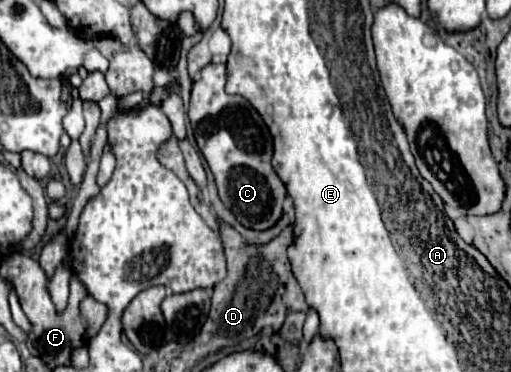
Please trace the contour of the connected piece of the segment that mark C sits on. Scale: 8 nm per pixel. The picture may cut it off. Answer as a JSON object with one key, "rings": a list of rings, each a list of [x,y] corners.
{"rings":[[[216,63],[206,65],[202,69],[200,81],[196,81],[192,87],[188,117],[190,117],[194,135],[196,135],[196,143],[216,179],[216,187],[218,187],[218,195],[222,203],[236,215],[240,225],[248,229],[256,229],[256,231],[266,231],[280,221],[282,203],[286,199],[286,187],[270,163],[272,161],[272,137],[270,137],[266,123],[258,115],[258,111],[244,97],[228,95],[224,91],[224,85],[226,85],[226,65],[216,65]]]}

